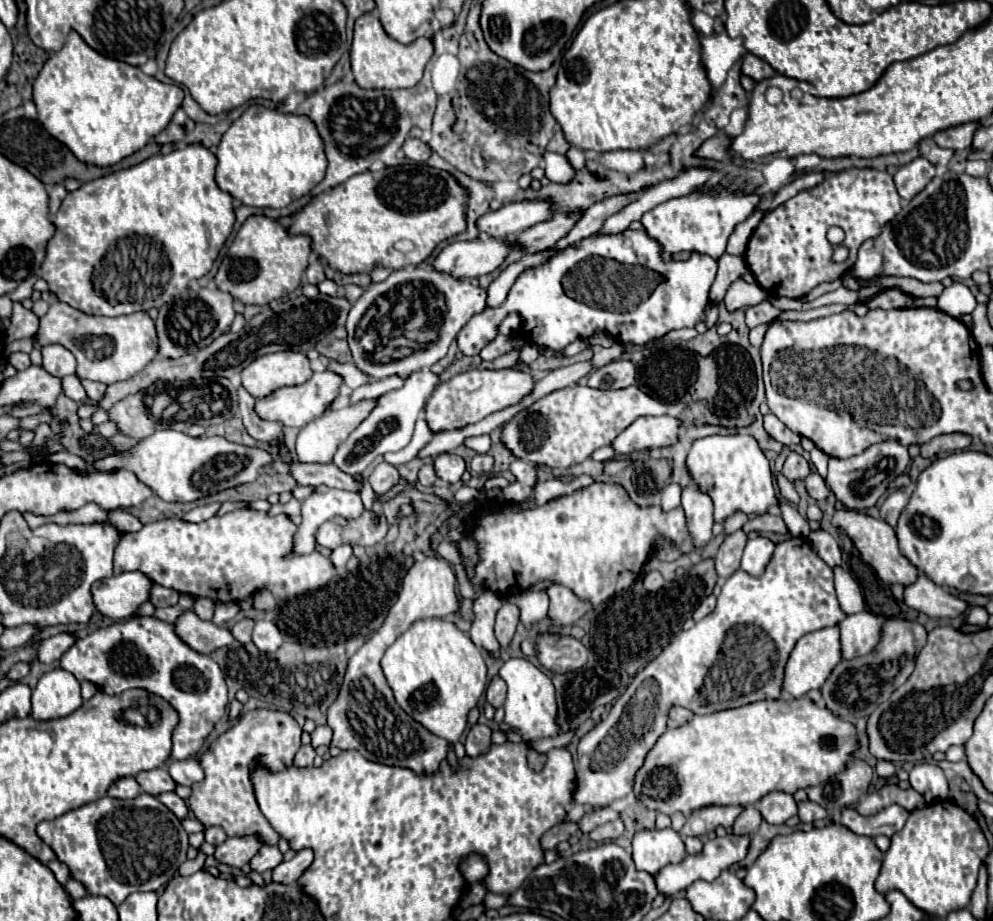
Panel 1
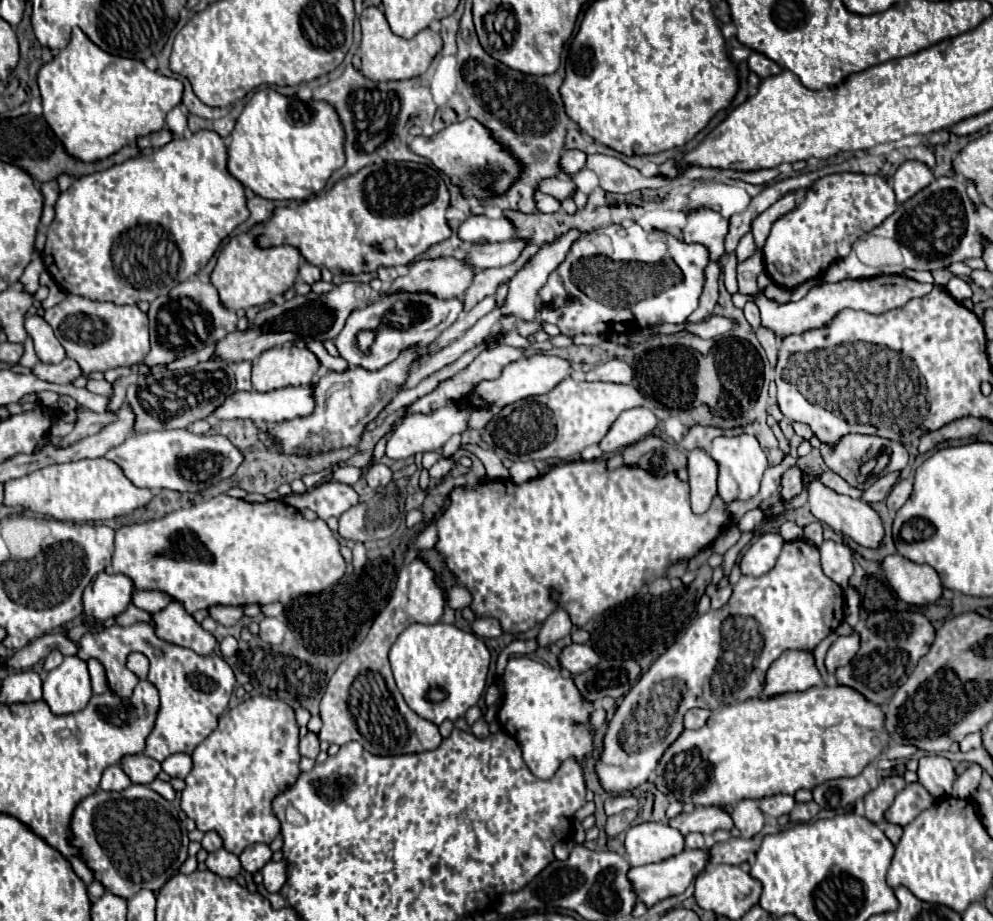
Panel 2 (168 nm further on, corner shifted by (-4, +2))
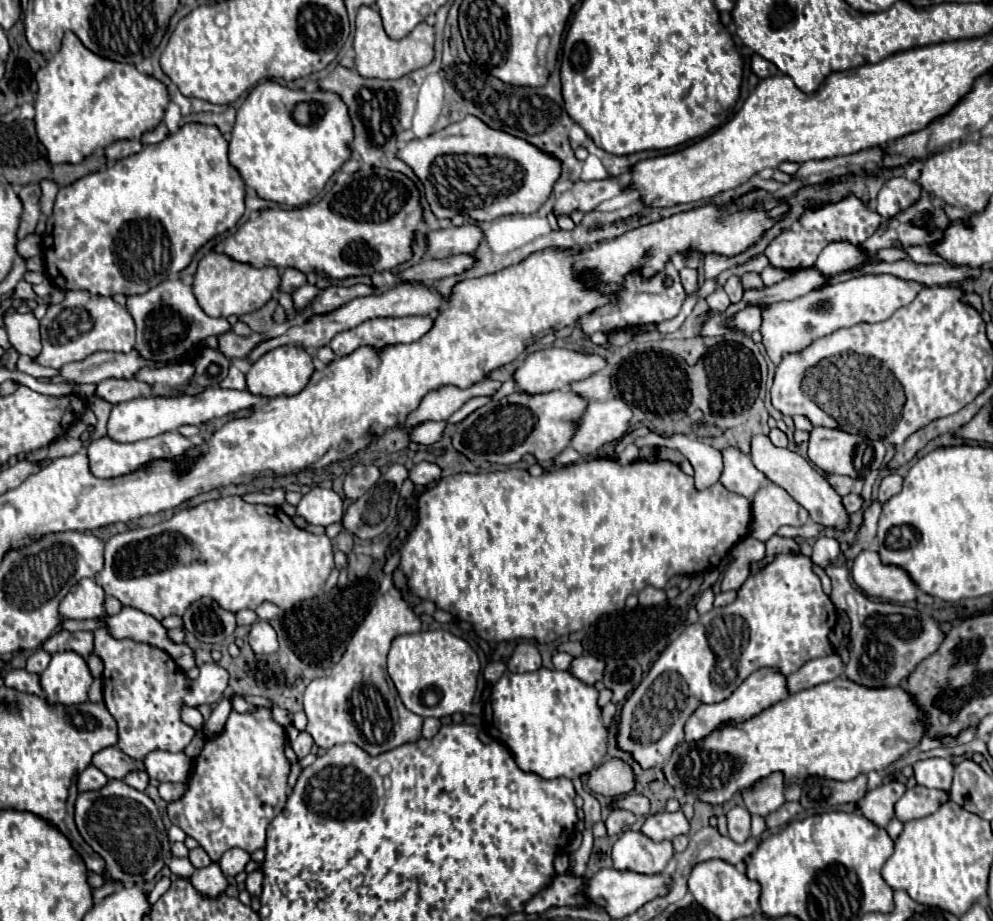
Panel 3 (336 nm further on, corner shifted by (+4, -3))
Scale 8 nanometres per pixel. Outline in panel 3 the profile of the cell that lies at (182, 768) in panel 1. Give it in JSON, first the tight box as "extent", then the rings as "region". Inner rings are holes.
{"extent":[143,751,193,783],"region":[[[153,751],[143,759],[143,763],[147,775],[161,783],[185,783],[193,769],[193,761],[185,753],[171,751]]]}

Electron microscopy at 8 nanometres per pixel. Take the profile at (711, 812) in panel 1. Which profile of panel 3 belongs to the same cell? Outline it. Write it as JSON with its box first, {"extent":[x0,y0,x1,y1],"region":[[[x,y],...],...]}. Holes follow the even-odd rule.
{"extent":[641,811,689,841],"region":[[[681,811],[677,813],[657,813],[645,819],[641,831],[653,839],[653,841],[663,841],[663,839],[673,839],[677,835],[689,835],[689,821]]]}

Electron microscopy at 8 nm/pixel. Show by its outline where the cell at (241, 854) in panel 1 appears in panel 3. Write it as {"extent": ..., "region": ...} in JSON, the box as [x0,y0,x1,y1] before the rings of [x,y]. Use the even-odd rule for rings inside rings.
{"extent":[189,863,227,897],"region":[[[217,863],[195,869],[195,873],[189,877],[189,881],[193,883],[193,887],[199,893],[203,893],[207,897],[215,897],[227,889],[227,879],[225,879],[225,875]]]}

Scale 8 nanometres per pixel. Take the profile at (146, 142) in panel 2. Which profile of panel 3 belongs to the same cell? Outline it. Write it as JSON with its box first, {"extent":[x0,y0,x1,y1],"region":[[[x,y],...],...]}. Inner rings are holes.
{"extent":[105,141,143,161],"region":[[[115,141],[111,147],[105,149],[105,155],[107,155],[107,159],[115,161],[115,159],[123,159],[127,155],[139,153],[141,149],[143,149],[141,141]]]}

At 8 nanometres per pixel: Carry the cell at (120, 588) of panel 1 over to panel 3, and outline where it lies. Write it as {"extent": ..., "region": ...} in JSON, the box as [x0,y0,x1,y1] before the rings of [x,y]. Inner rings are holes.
{"extent":[59,579,105,619],"region":[[[81,579],[61,601],[59,613],[65,619],[97,619],[105,611],[105,591],[93,579]]]}

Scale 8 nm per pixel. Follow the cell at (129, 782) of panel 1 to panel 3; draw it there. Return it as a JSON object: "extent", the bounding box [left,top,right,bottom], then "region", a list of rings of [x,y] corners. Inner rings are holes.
{"extent":[77,765,109,791],"region":[[[89,765],[83,773],[79,773],[77,787],[79,787],[79,791],[99,791],[99,787],[105,787],[107,781],[109,781],[109,777],[103,775],[103,771]]]}

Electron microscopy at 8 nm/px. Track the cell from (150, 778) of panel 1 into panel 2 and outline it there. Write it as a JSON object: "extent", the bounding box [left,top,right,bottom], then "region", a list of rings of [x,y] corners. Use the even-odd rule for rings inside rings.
{"extent":[119,754,161,784],"region":[[[127,754],[121,758],[119,764],[135,784],[149,784],[161,772],[161,764],[145,754]]]}

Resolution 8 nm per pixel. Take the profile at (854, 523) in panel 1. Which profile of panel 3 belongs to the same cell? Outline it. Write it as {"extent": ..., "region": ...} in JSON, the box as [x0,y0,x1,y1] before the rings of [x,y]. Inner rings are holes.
{"extent":[751,435,849,531],"region":[[[755,435],[751,441],[751,459],[755,463],[755,467],[765,473],[765,477],[769,477],[773,483],[777,483],[779,487],[783,487],[801,507],[805,507],[809,511],[809,517],[823,525],[825,529],[839,529],[839,531],[847,531],[849,529],[849,513],[845,511],[841,497],[835,493],[835,489],[827,483],[827,479],[823,475],[819,475],[809,461],[805,461],[801,455],[789,451],[789,449],[779,449],[775,447],[769,437],[765,435]]]}

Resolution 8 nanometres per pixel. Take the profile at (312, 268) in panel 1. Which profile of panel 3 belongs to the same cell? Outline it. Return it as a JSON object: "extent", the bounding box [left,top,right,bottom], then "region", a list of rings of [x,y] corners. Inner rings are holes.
{"extent":[281,269,307,293],"region":[[[283,269],[283,273],[281,273],[281,291],[293,293],[299,287],[303,287],[305,283],[307,283],[305,273],[301,273],[297,269]]]}

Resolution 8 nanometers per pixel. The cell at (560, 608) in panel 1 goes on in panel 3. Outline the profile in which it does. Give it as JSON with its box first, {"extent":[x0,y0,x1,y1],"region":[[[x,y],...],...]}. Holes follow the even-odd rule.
{"extent":[507,641,541,673],"region":[[[523,641],[517,645],[507,669],[513,673],[523,673],[523,671],[535,671],[541,667],[541,653],[535,647],[533,641]]]}

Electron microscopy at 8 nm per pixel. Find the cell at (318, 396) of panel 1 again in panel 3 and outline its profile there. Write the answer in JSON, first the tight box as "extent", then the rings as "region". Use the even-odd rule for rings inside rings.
{"extent":[107,389,261,443],"region":[[[207,389],[195,397],[183,395],[173,399],[149,397],[149,399],[131,399],[125,403],[117,403],[111,409],[107,421],[107,437],[117,443],[131,443],[147,437],[155,437],[165,431],[175,431],[181,425],[201,425],[213,421],[217,417],[225,417],[229,413],[237,413],[241,409],[253,409],[261,401],[259,395],[251,395],[249,391],[233,391],[233,389]]]}

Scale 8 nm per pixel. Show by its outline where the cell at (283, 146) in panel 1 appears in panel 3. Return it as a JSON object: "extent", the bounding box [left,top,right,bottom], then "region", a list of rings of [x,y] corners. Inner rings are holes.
{"extent":[229,81,353,207],"region":[[[275,81],[259,83],[237,109],[229,163],[261,199],[299,207],[319,195],[327,179],[349,159],[353,127],[345,103],[327,91],[293,91]]]}

